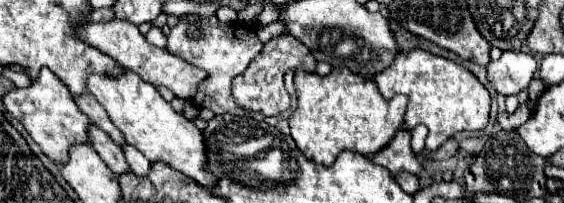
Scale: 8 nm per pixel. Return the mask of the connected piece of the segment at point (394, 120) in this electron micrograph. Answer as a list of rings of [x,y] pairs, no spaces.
[[[334,70],[328,76],[296,72],[294,88],[298,108],[290,118],[290,134],[300,152],[322,166],[332,166],[336,156],[344,150],[374,156],[404,124],[406,98],[392,98],[386,102],[370,78],[356,76],[348,70]]]

